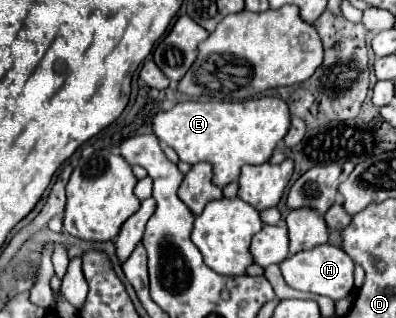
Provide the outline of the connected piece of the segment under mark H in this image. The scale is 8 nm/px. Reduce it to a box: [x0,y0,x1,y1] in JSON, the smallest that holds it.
[280,243,354,301]

